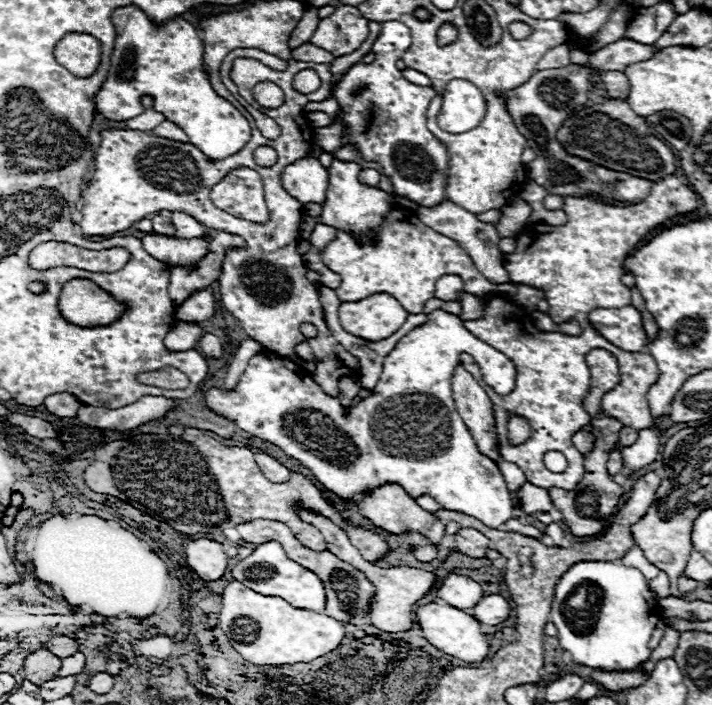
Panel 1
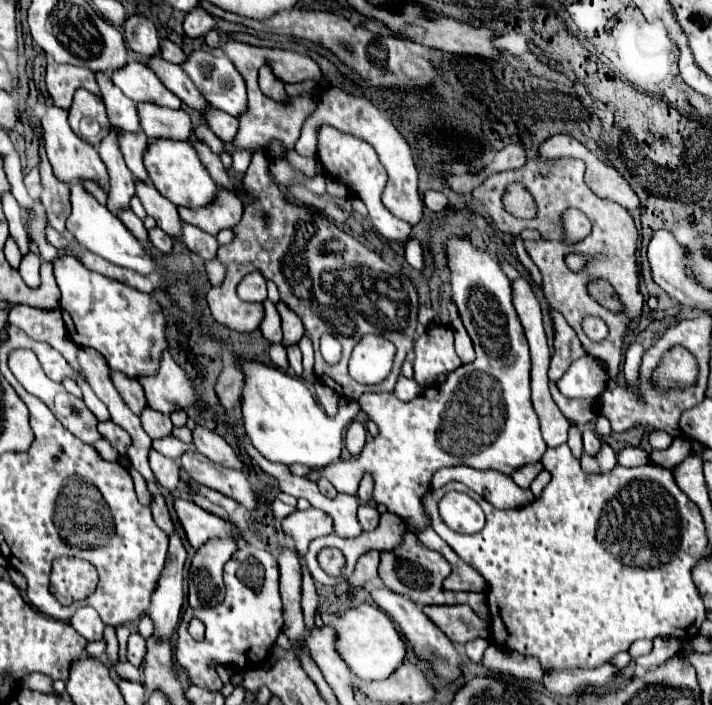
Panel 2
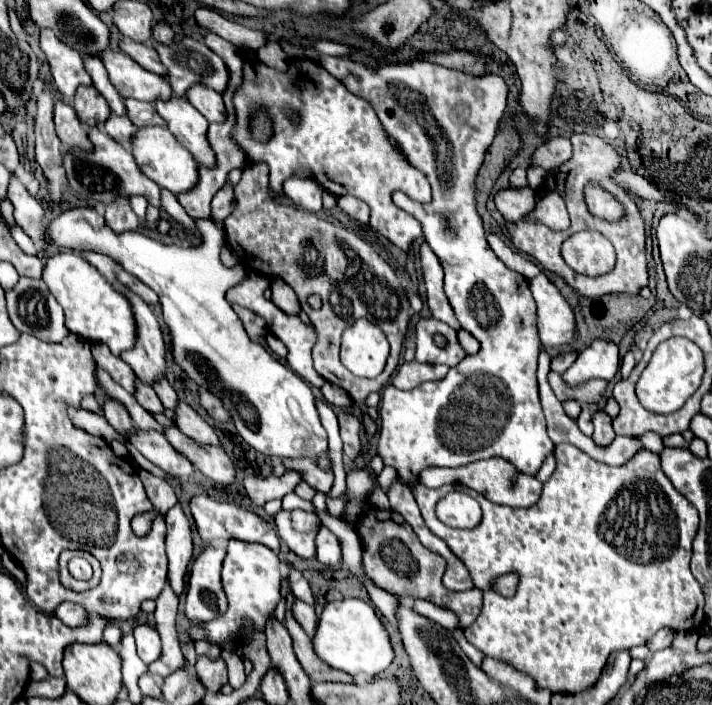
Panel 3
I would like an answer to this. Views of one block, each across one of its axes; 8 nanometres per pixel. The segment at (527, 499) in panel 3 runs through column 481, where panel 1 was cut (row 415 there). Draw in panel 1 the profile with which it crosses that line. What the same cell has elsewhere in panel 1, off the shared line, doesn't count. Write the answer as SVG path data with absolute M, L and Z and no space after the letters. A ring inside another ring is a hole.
M458 366L452 376L452 392L456 400L458 414L462 416L464 424L468 426L476 448L492 456L494 450L498 450L496 440L496 428L494 428L494 414L492 414L492 402L482 390L482 386L462 368Z

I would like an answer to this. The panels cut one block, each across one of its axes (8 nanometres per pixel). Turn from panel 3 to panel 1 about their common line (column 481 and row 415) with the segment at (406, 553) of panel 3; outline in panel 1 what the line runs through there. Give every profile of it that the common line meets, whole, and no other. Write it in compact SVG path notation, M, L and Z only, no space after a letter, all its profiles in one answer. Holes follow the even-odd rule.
M592 350L586 356L586 364L592 374L592 388L584 400L584 408L590 416L594 416L592 432L596 436L596 424L612 424L612 416L606 416L602 412L600 402L602 402L602 396L620 382L620 372L618 372L616 358L606 350Z

